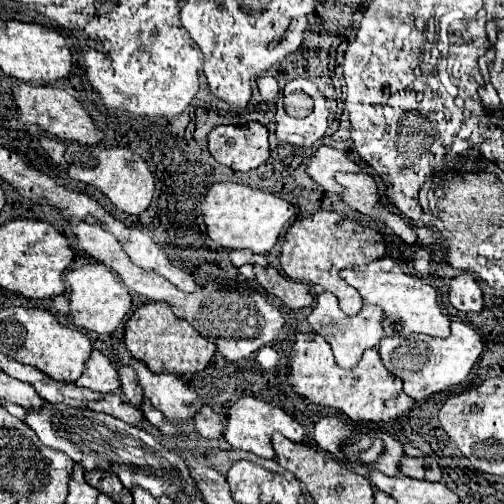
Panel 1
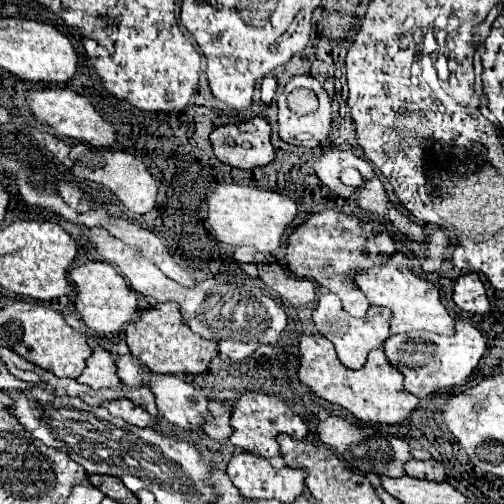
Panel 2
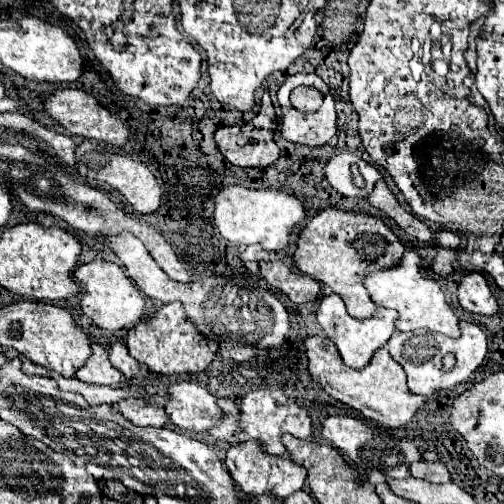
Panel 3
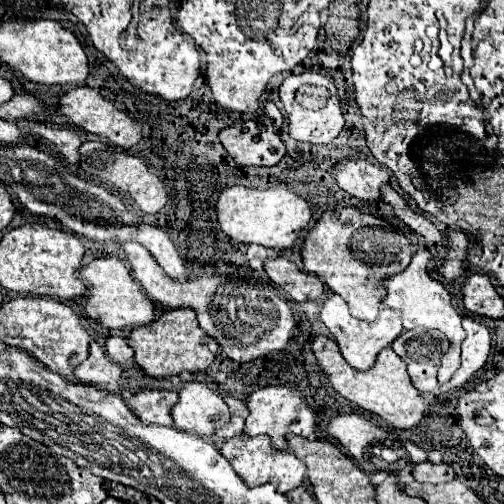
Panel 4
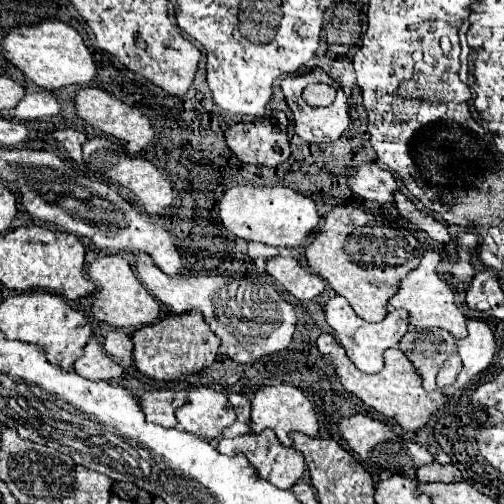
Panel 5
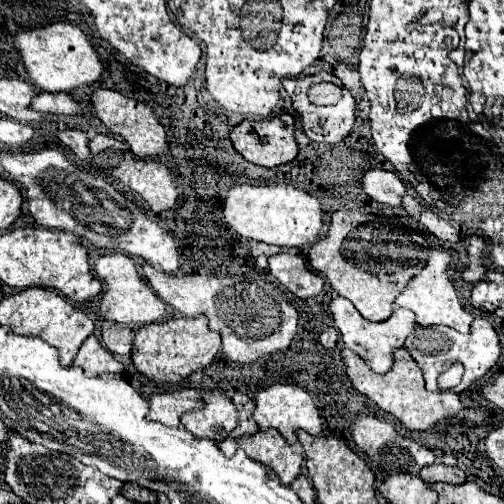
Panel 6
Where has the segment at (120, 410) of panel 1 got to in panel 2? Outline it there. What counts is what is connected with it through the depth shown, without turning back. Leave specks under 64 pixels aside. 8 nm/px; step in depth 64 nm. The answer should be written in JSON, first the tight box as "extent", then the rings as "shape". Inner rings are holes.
{"extent":[104,398,158,428],"shape":[[[118,398],[118,400],[106,402],[104,406],[110,410],[112,416],[120,416],[128,424],[134,424],[134,426],[140,426],[140,428],[144,428],[144,426],[156,426],[158,424],[158,418],[156,416],[148,414],[146,408],[134,404],[128,398]]]}

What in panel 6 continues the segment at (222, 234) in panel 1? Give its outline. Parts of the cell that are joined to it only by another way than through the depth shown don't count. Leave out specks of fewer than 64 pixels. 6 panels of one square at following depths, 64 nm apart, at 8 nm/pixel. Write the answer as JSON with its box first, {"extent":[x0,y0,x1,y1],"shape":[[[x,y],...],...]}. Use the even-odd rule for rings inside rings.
{"extent":[224,184,324,248],"shape":[[[290,184],[234,186],[224,200],[224,218],[240,236],[282,248],[302,248],[304,244],[314,244],[320,240],[324,228],[324,212],[320,202],[306,190]]]}

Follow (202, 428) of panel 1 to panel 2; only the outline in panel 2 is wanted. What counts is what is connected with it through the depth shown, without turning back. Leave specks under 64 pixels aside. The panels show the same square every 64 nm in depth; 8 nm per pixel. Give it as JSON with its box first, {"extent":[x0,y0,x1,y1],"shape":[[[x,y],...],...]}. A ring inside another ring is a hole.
{"extent":[204,402,232,440],"shape":[[[210,402],[212,414],[214,414],[214,422],[204,424],[204,432],[214,438],[214,440],[226,440],[232,434],[232,426],[230,426],[230,408],[224,406],[222,402]]]}

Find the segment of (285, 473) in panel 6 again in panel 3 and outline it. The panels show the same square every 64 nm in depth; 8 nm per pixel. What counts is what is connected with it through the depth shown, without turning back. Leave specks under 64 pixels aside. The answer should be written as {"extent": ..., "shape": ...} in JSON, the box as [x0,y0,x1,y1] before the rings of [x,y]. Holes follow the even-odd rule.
{"extent":[224,440,306,500],"shape":[[[256,440],[252,442],[238,442],[232,444],[226,450],[226,460],[224,464],[228,466],[228,470],[232,472],[232,478],[236,480],[236,484],[246,492],[246,494],[264,494],[270,492],[276,498],[284,500],[286,496],[290,496],[292,492],[300,490],[304,486],[306,480],[306,470],[292,462],[288,456],[272,456],[268,452],[262,450],[262,444],[258,444]]]}

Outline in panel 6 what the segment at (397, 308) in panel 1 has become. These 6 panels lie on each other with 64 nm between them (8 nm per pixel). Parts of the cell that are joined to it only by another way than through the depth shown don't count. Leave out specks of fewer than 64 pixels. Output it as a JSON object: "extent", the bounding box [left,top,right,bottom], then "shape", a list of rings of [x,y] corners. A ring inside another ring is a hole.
{"extent":[396,250,474,334],"shape":[[[432,250],[428,260],[426,260],[424,270],[418,276],[414,276],[412,282],[408,284],[408,288],[396,298],[396,306],[412,310],[416,314],[416,322],[422,324],[422,326],[444,324],[444,326],[450,326],[450,328],[462,332],[462,334],[468,334],[474,316],[468,310],[464,310],[454,284],[448,280],[450,260],[452,260],[450,252],[446,252],[446,250]]]}

